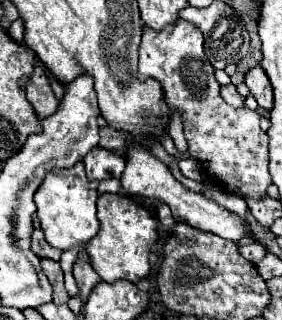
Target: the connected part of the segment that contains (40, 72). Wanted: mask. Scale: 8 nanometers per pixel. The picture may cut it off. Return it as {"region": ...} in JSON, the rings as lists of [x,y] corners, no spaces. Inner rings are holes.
{"region":[[[34,60],[34,72],[26,84],[26,98],[40,118],[48,118],[50,112],[56,110],[56,98],[50,88],[50,80],[46,76],[44,66],[36,60]],[[52,100],[54,100],[54,104],[52,104]]]}

